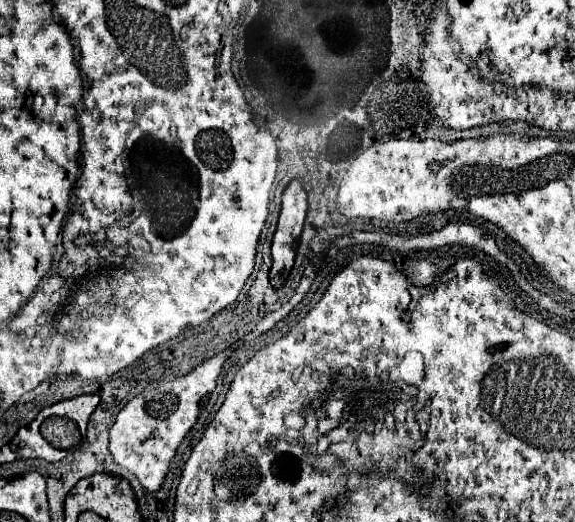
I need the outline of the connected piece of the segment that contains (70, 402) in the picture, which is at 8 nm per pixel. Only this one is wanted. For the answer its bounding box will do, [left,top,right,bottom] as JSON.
[43,395,99,433]

